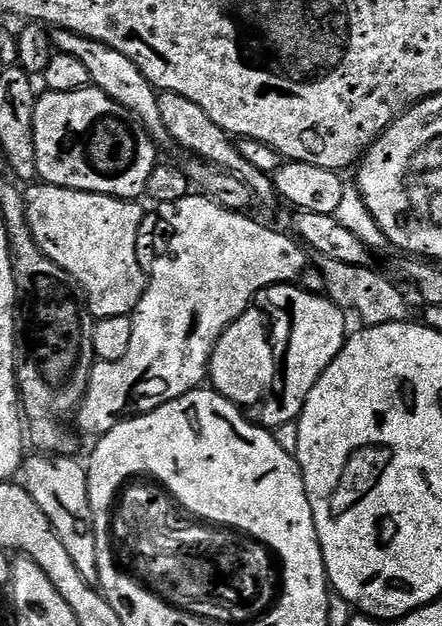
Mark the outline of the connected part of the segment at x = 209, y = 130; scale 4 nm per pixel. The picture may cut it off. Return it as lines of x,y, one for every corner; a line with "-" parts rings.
175,92
161,93
158,97
158,105
160,106
161,120
164,122
173,143
176,142
180,147
190,152
189,155
192,155
195,159
208,162
241,178
250,189
253,197
258,199
259,196
262,200
275,199
276,189
273,179
267,173
256,170
242,156
230,134
216,126
208,114
200,109
200,106

